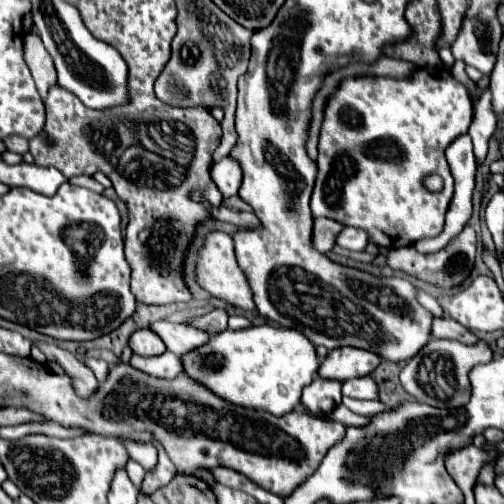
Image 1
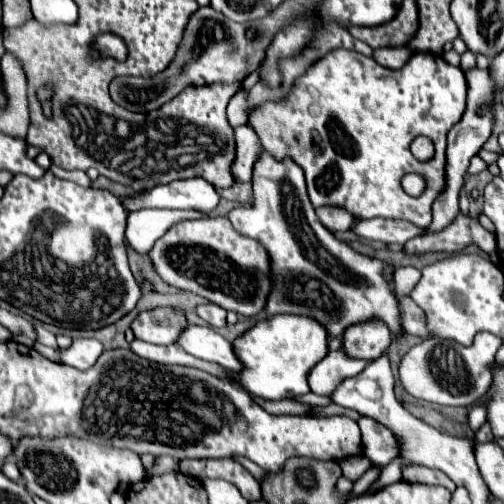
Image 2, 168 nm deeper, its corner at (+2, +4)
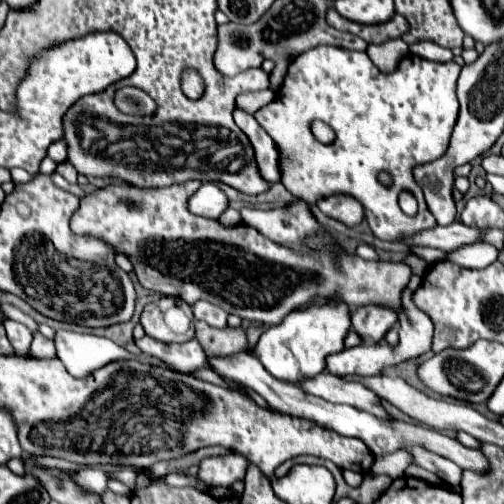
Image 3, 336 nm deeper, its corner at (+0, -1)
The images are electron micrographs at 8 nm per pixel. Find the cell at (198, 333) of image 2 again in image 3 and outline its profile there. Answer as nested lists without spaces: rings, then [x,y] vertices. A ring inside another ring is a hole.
[[[240,353],[240,355],[232,355],[232,357],[210,359],[210,365],[216,367],[222,375],[226,375],[230,379],[236,379],[236,381],[244,383],[246,387],[254,389],[256,393],[260,393],[268,401],[268,405],[278,409],[278,411],[284,411],[284,413],[290,413],[290,415],[296,415],[296,417],[304,417],[304,419],[312,419],[314,423],[318,423],[322,427],[328,427],[328,429],[334,429],[334,431],[338,431],[344,437],[358,437],[358,439],[362,439],[370,447],[370,451],[374,455],[388,455],[388,453],[394,453],[394,451],[418,445],[418,447],[426,447],[428,451],[434,451],[434,453],[454,461],[462,469],[470,469],[470,471],[478,471],[478,473],[488,469],[488,461],[486,461],[486,457],[480,451],[466,449],[456,439],[452,439],[448,435],[442,435],[442,433],[438,433],[434,429],[426,429],[422,425],[406,423],[406,421],[400,421],[400,419],[378,419],[376,415],[370,415],[366,411],[358,411],[358,409],[354,409],[350,405],[334,405],[334,403],[328,403],[328,401],[318,399],[314,395],[306,395],[302,389],[294,387],[292,383],[282,383],[282,381],[274,379],[262,367],[262,363],[254,355]]]

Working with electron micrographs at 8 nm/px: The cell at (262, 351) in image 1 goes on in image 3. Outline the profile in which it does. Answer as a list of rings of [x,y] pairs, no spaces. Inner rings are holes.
[[[328,303],[328,305],[310,305],[306,309],[292,311],[280,325],[270,327],[262,333],[254,353],[280,381],[298,383],[304,375],[314,377],[326,369],[326,357],[334,351],[344,349],[344,339],[350,331],[350,307],[346,303]]]

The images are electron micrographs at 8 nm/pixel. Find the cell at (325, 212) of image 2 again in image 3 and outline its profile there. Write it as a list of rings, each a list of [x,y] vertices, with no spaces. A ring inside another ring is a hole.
[[[344,193],[324,197],[316,205],[320,207],[322,213],[342,221],[348,227],[354,227],[354,225],[358,225],[364,219],[362,203],[358,199],[354,199],[354,197],[350,197],[350,195],[344,195]]]

